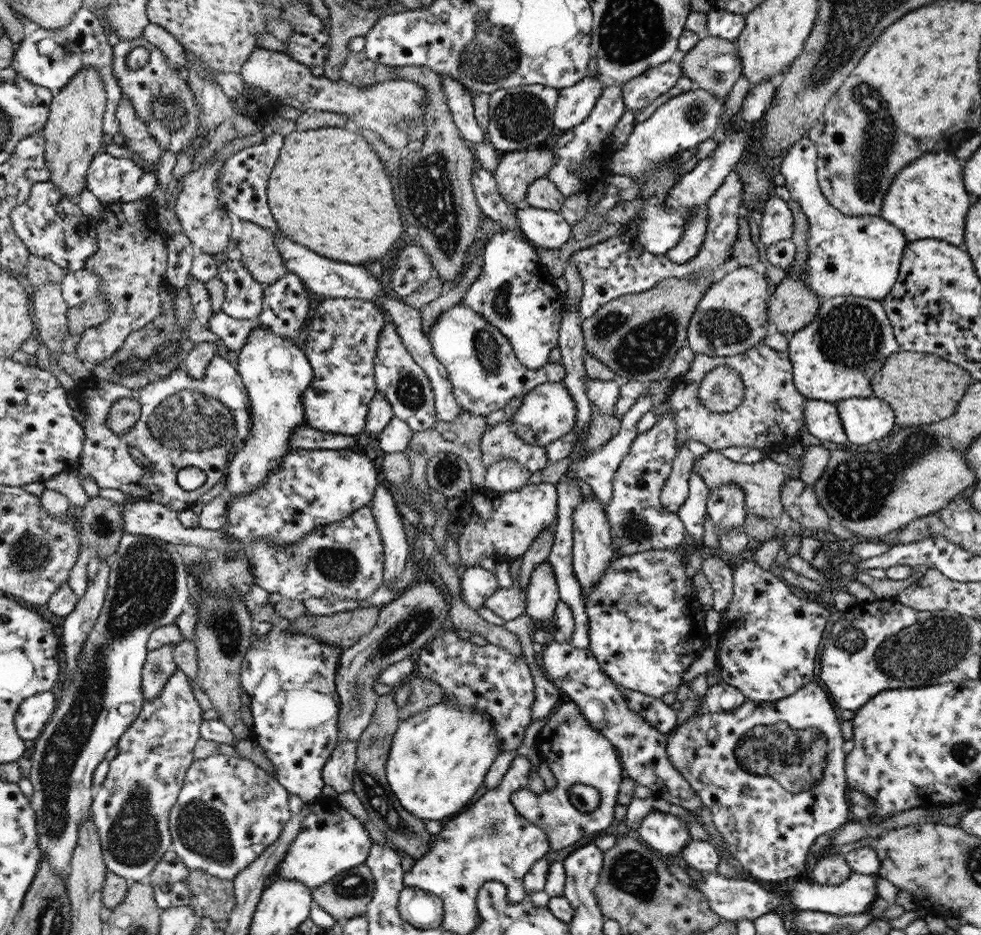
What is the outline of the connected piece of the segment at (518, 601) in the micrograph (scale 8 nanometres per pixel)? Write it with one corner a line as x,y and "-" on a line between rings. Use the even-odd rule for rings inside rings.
499,587
484,601
483,606
490,608
506,621
512,620
524,614
526,597
526,591
521,591
520,588

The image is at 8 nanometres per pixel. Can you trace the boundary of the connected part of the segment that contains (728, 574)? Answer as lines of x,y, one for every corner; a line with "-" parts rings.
707,553
703,559
703,570
713,588
713,609
724,612
730,606
733,595
733,568
722,559
720,553

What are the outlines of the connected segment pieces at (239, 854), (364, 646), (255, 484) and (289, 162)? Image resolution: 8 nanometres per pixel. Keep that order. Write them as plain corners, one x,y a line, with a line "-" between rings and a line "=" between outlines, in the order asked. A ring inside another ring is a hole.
215,754
206,760
194,760
194,770
186,780
178,806
169,813
169,830
172,832
172,850
190,871
204,871
209,875
233,880
257,861
270,845
278,840
290,820
288,790
268,776
246,758
=
440,581
418,583
382,606
379,619
373,629
358,642
342,653
340,668
336,672
336,686
340,694
340,715
338,715
338,742
359,740
371,724
379,697
374,684
379,674
395,662
416,654
430,639
443,632
451,605
446,601
448,594
440,591
=
256,327
252,329
242,349
238,351
238,374
245,379
246,390
249,391
249,399
253,407
253,432
246,442
240,444
230,457
227,473
222,480
226,481
226,488
218,497
205,504
199,516
200,528
208,530
222,529
229,525
229,502
246,493
253,493
254,489
260,489
274,469
284,461
285,454
292,449
289,438
298,425
308,425
305,418
304,392
313,385
314,370
310,366
305,351
295,345
290,339
278,336
271,328
=
352,128
292,131
284,137
279,156
268,182
268,206
280,230
290,240
329,260
363,266
382,259
406,229
406,222
400,220
394,190
382,162
364,136

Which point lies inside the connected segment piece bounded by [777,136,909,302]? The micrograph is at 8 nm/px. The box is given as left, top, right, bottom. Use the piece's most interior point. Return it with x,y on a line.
860,256

